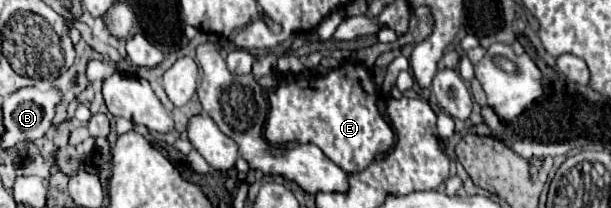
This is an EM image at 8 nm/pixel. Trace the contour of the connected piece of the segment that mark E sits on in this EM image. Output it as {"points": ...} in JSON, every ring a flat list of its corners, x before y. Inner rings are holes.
{"points":[[344,64,340,68,330,70,326,76,310,76,310,74,278,74,280,86,270,94,270,114,266,122,264,136,272,144,288,144,288,142,312,142,316,144,334,164,338,164,344,172,360,172,364,170,378,154,386,154,394,144,394,132,384,116,378,112,376,104,376,86,372,74,362,64]]}

